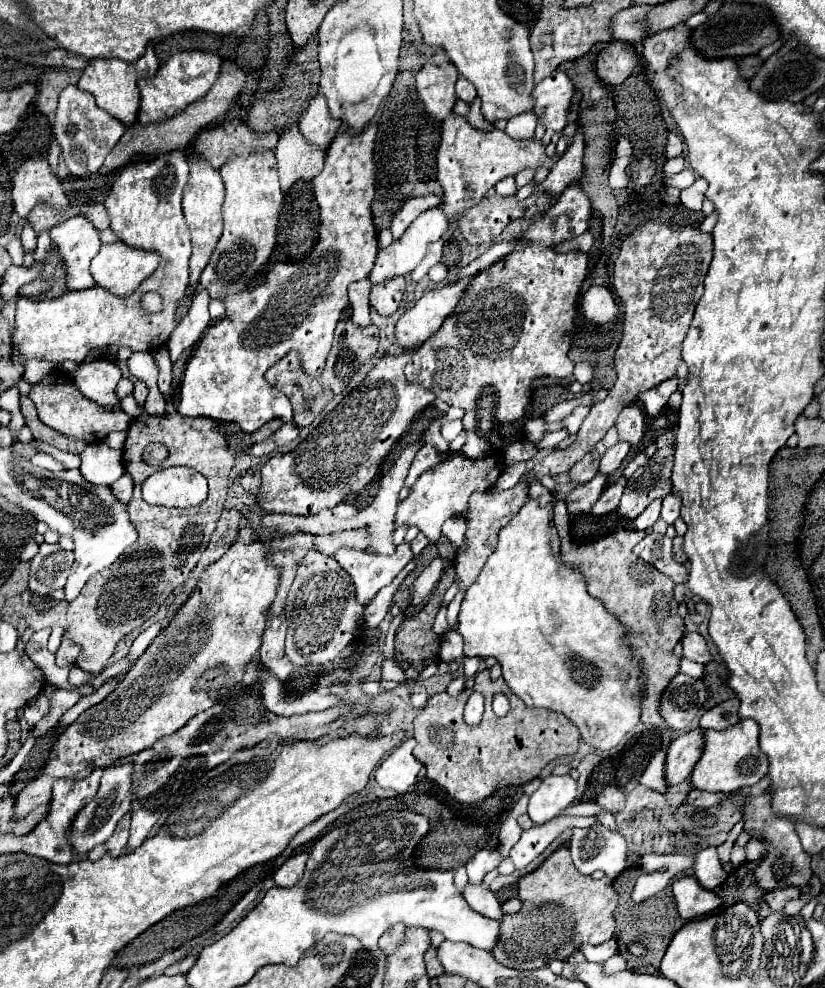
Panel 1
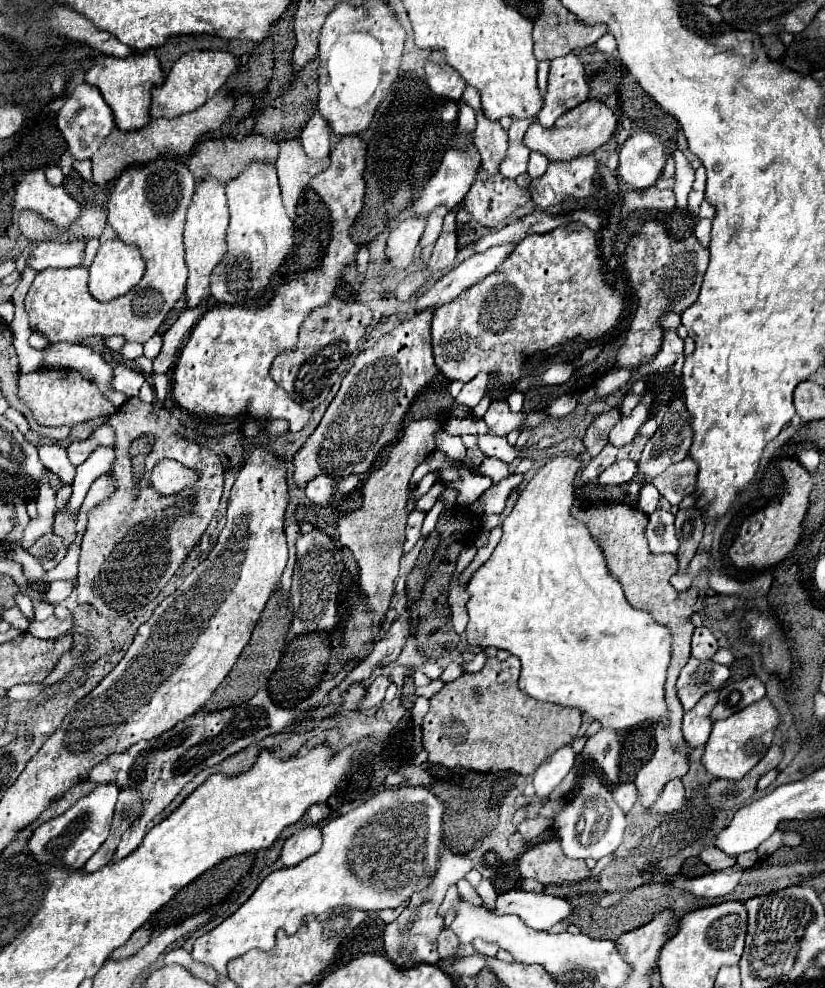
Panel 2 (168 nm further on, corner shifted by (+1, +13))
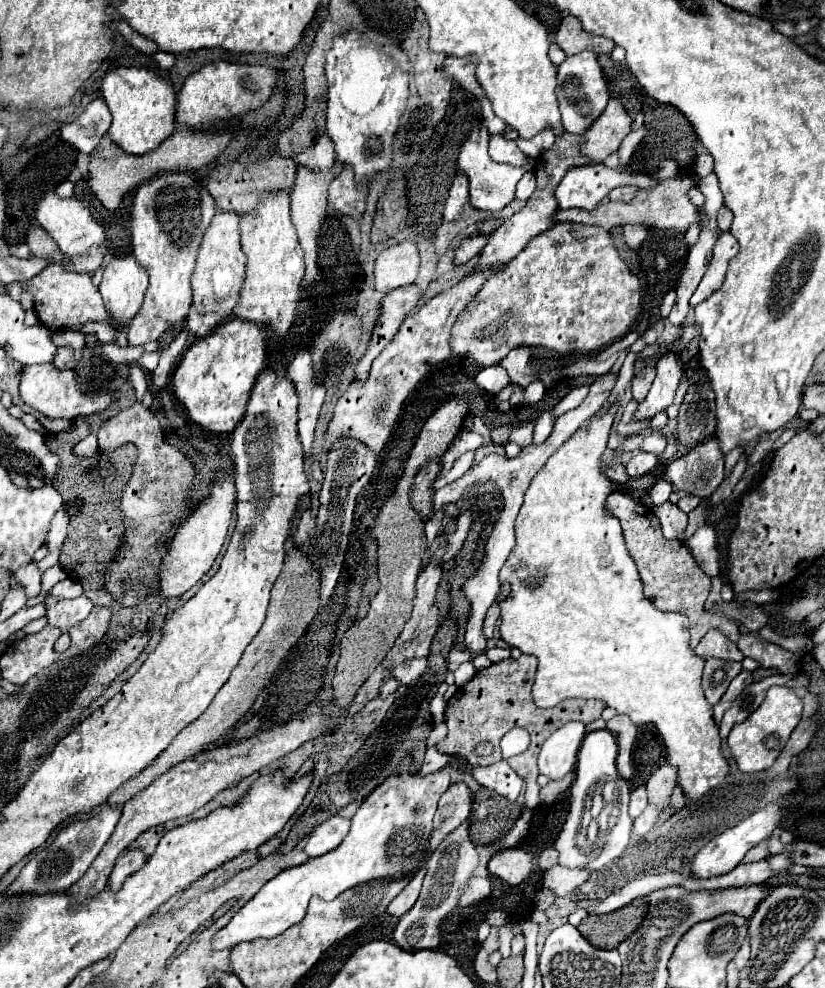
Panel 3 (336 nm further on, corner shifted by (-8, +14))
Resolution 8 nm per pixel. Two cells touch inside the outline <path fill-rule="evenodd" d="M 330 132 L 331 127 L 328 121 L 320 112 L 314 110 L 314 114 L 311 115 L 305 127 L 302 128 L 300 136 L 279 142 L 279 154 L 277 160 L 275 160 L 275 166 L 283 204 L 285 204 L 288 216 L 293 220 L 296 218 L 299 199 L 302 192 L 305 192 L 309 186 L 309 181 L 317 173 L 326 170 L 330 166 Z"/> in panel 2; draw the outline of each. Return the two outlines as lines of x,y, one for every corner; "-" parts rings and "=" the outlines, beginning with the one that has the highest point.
314,110
304,128
301,137
304,152
312,159
323,159
329,156
331,127
320,112
=
301,137
279,142
279,154
275,160
281,198
288,216
295,220
297,204
302,192
309,186
309,181
317,173
330,166
329,156
312,159
304,152

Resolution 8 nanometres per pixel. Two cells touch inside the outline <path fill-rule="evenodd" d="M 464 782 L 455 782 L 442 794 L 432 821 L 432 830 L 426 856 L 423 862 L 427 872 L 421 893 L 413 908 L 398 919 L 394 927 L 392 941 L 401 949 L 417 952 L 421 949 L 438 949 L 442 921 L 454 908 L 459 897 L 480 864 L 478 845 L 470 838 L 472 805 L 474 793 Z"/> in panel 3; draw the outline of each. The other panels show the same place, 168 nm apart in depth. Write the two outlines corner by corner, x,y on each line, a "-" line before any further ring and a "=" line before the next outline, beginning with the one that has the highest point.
455,782
442,794
432,821
432,830
426,856
426,862
431,853
439,847
447,833
456,830
463,821
470,817
474,800
474,793
464,782
=
472,817
447,833
435,852
424,862
427,872
422,883
421,893
413,908
398,919
394,927
392,941
401,949
417,952
421,949
438,949
440,943
440,927
442,921
454,908
458,907
459,897
466,888
467,881
472,878
475,868
480,864
478,845
470,838

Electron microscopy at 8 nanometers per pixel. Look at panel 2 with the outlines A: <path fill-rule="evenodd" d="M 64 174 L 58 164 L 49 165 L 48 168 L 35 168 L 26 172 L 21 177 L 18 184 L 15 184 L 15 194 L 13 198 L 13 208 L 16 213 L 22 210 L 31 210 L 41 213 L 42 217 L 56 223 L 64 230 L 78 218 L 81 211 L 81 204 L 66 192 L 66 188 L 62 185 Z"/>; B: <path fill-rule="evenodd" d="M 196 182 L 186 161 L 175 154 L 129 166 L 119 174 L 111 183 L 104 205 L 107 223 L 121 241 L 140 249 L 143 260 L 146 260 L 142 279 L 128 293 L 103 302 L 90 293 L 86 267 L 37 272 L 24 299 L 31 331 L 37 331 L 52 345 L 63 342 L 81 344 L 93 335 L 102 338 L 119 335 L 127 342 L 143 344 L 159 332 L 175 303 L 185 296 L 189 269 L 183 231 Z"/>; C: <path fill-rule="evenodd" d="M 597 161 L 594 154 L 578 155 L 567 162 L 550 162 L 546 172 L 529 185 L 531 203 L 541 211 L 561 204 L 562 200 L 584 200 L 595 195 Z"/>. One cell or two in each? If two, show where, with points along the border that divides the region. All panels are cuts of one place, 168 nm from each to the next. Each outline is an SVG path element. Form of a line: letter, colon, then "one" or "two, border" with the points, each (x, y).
A: two, border (45, 168), (44, 174), (47, 180), (51, 184), (61, 184)
B: one
C: one

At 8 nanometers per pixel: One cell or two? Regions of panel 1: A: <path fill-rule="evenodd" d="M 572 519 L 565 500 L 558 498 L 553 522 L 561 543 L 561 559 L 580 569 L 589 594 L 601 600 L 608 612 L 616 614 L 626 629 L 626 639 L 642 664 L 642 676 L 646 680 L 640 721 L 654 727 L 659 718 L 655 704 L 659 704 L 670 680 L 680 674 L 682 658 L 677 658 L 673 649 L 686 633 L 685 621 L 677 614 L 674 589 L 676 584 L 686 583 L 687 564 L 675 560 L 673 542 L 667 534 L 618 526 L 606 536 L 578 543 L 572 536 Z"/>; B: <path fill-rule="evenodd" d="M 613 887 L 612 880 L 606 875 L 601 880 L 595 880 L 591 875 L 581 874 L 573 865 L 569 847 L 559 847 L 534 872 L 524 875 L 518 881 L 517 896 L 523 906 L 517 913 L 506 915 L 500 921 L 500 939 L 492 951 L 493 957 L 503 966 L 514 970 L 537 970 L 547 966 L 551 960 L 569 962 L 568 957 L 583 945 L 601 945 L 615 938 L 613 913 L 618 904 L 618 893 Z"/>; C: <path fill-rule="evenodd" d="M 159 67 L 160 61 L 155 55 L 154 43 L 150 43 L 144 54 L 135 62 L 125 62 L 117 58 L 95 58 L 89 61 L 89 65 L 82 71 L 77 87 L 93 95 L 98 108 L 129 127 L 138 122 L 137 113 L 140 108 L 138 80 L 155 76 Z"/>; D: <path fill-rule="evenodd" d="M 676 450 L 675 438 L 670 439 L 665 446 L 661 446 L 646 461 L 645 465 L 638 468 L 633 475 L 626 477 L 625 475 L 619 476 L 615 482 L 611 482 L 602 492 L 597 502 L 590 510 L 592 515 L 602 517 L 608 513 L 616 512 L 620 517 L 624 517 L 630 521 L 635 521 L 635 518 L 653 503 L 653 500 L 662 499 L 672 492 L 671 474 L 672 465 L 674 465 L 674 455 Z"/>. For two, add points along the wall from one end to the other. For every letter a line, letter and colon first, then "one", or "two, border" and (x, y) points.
A: two, border (646, 533), (632, 548), (632, 551), (639, 558), (668, 575), (675, 584)
B: one
C: one
D: two, border (628, 477), (621, 494), (615, 511)

